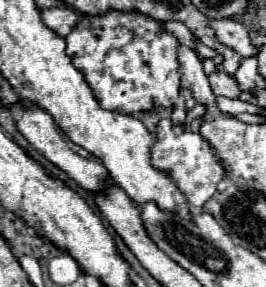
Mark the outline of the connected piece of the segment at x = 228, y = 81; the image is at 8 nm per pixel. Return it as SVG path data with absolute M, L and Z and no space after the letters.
M213 73L209 77L211 89L217 97L229 97L229 99L237 99L241 95L241 89L237 87L237 81L227 75L227 73Z

